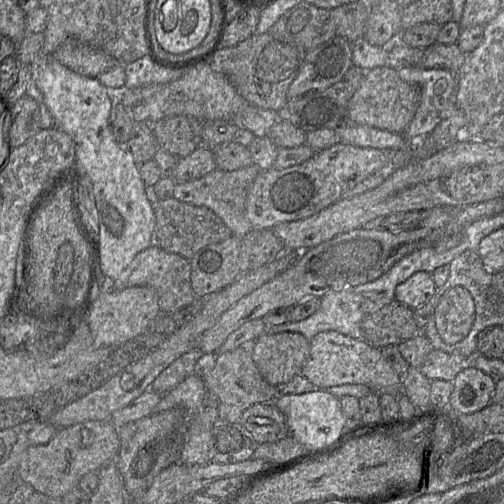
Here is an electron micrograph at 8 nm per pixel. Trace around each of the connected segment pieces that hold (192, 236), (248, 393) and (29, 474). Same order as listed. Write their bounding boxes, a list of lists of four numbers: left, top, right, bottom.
[[156,199,233,260],[206,339,279,424],[17,420,119,498]]

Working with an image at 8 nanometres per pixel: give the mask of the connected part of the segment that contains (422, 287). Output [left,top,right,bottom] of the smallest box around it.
[395,271,437,309]

